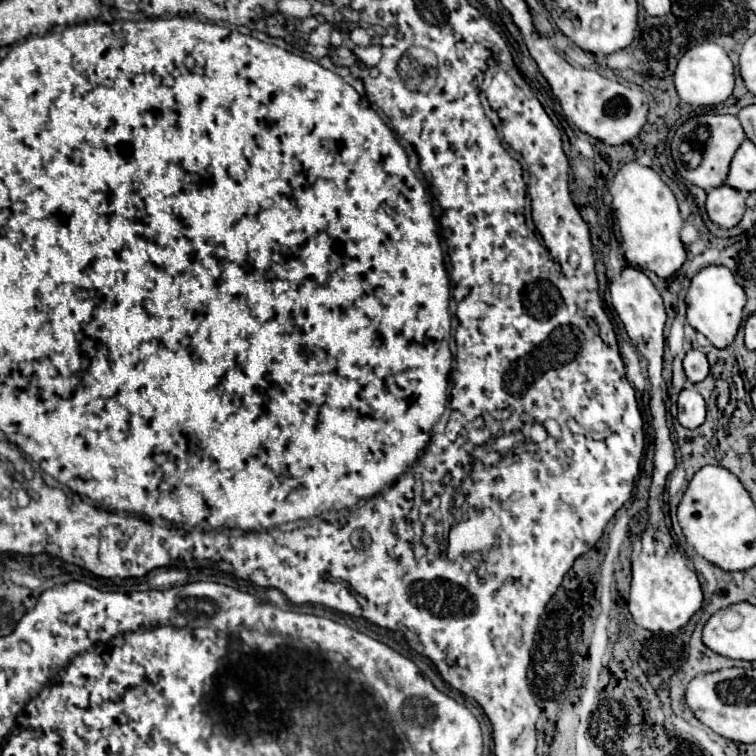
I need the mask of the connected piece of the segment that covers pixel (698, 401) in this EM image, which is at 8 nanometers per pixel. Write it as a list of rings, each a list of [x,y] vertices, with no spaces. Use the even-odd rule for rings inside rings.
[[[683,389],[679,393],[679,423],[687,429],[695,429],[705,421],[705,401],[701,397],[701,393],[691,391],[691,389]]]

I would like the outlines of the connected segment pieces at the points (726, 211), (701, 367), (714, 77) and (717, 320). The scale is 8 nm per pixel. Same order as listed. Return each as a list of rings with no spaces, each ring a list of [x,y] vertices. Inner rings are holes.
[[[729,185],[715,187],[707,195],[709,219],[721,227],[735,227],[745,213],[748,195],[748,192],[737,191]]]
[[[699,349],[687,351],[687,355],[683,359],[683,369],[685,369],[685,375],[691,383],[703,381],[709,375],[709,363],[707,363],[705,353]]]
[[[701,43],[689,49],[675,69],[675,87],[681,97],[681,101],[697,107],[709,107],[719,105],[727,101],[735,87],[735,69],[727,55],[727,51],[717,43]]]
[[[711,265],[711,267],[701,269],[691,279],[691,287],[687,291],[685,303],[687,303],[687,321],[693,329],[703,333],[719,349],[725,349],[727,345],[733,343],[733,339],[741,327],[741,321],[743,321],[745,293],[735,283],[733,273],[727,267]]]

